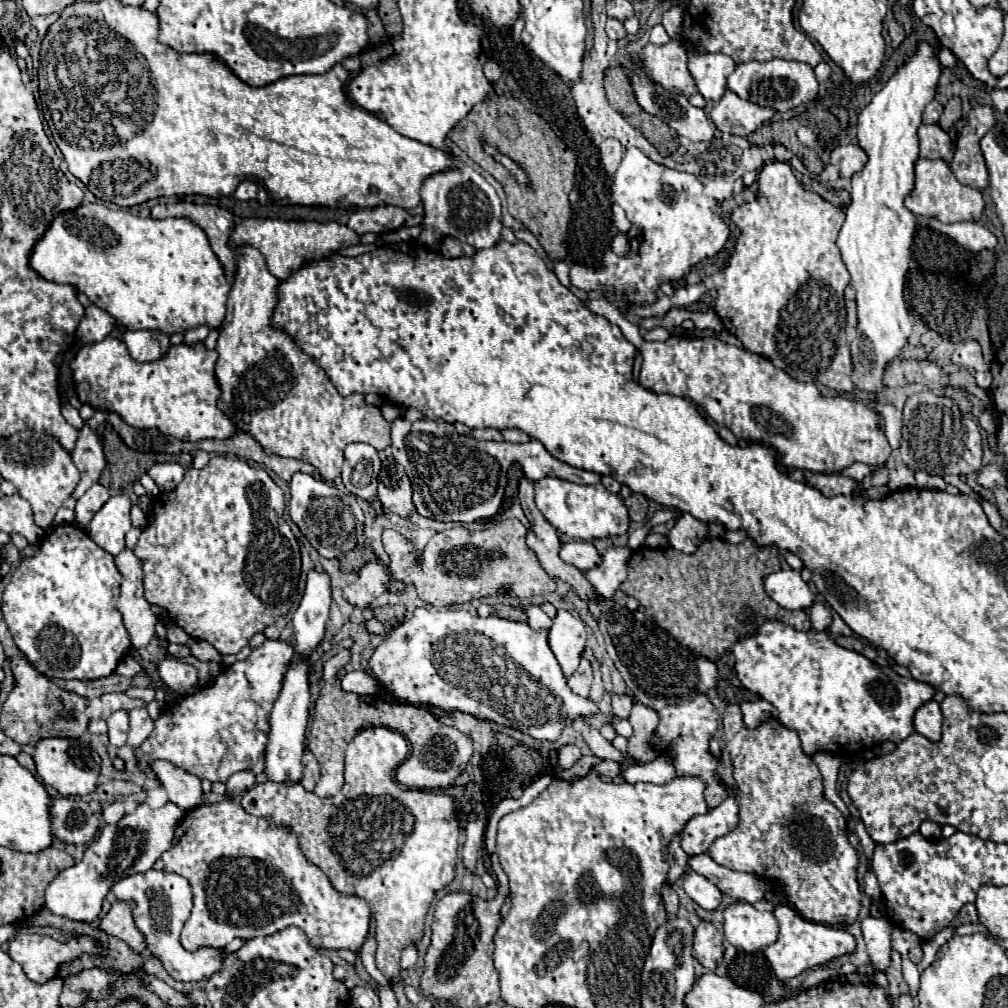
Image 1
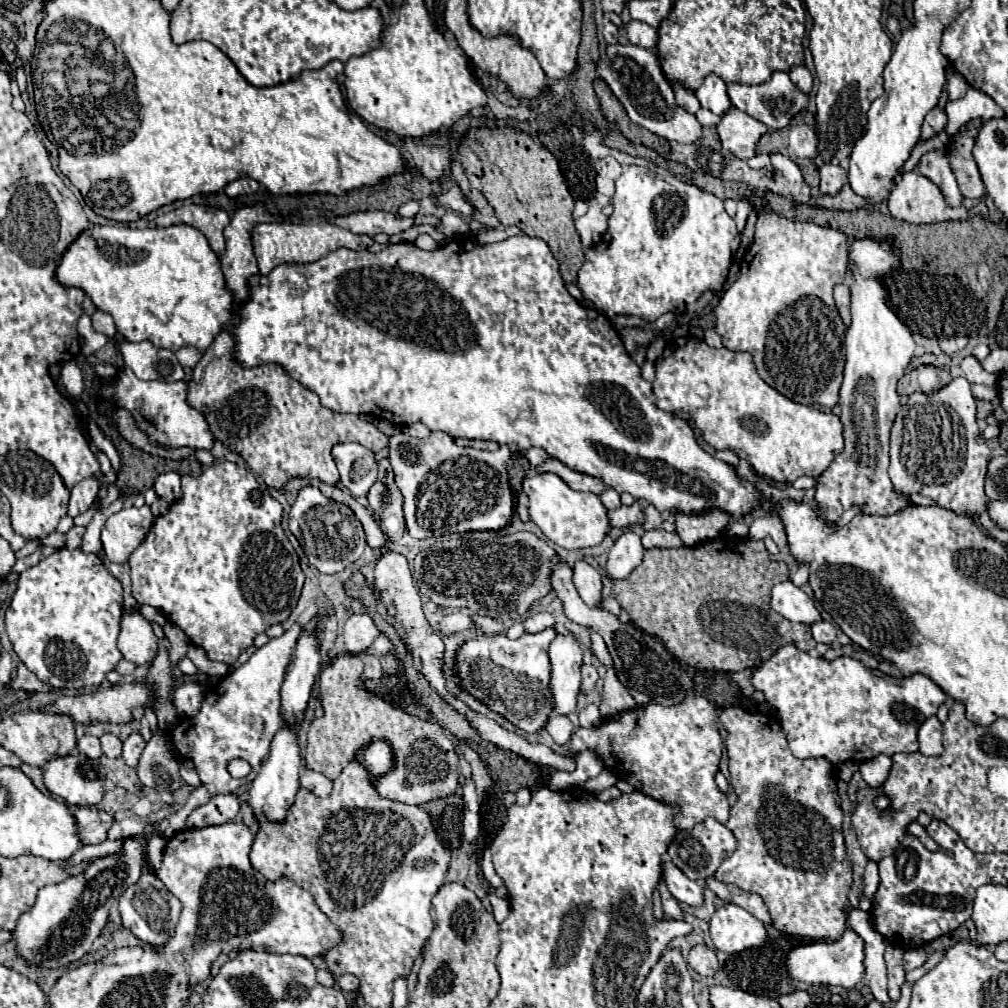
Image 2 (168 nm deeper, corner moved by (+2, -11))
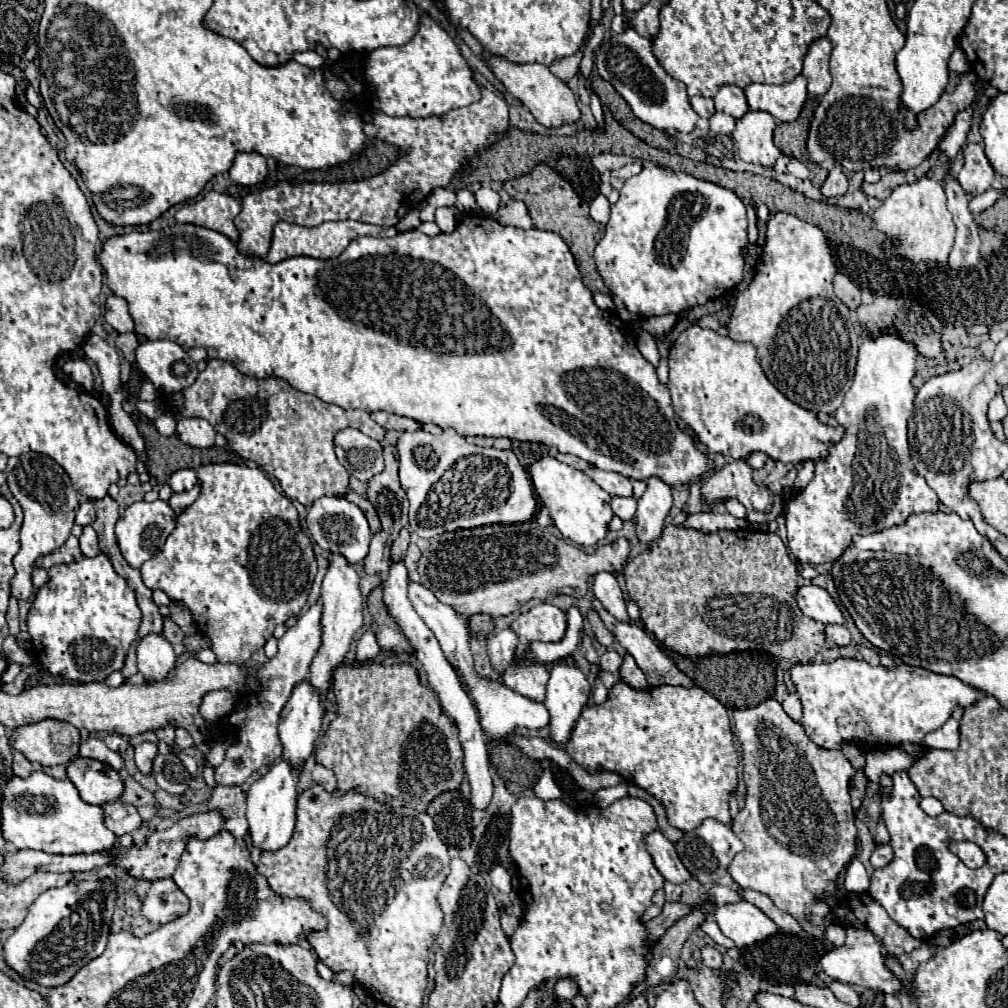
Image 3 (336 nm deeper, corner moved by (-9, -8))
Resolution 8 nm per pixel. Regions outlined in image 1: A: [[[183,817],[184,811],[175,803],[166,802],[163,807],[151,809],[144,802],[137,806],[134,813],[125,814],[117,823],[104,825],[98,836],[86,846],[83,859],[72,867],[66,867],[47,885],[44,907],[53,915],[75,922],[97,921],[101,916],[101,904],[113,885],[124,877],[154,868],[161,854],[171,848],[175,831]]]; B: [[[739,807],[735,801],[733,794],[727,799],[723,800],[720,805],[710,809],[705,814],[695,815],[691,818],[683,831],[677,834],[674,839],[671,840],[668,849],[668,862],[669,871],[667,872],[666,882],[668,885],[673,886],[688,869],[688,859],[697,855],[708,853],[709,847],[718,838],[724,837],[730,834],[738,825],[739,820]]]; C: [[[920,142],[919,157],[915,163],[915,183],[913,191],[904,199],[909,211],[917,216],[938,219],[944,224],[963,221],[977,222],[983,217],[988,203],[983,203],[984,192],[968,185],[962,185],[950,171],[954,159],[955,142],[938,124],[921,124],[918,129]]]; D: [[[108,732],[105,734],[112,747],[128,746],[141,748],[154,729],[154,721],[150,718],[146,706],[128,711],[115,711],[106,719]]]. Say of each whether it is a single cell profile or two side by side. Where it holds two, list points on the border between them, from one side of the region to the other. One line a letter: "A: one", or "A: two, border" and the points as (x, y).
A: one
B: two, border (680, 834), (680, 847), (689, 857)
C: two, border (920, 158), (940, 158), (949, 164)
D: two, border (128, 712), (127, 729), (126, 745)

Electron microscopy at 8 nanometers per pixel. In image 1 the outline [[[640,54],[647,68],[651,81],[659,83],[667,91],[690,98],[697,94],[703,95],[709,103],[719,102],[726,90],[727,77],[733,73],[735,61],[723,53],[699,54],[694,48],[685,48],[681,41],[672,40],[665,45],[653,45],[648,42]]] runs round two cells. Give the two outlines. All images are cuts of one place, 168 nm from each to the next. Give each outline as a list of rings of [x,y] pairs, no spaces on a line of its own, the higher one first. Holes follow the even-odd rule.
[[[672,40],[660,46],[648,42],[642,50],[640,58],[644,60],[651,81],[684,97],[697,94],[695,80],[688,68],[686,48],[681,41]]]
[[[686,48],[688,68],[695,86],[709,103],[719,102],[726,90],[727,77],[733,73],[735,61],[723,53],[699,54]]]

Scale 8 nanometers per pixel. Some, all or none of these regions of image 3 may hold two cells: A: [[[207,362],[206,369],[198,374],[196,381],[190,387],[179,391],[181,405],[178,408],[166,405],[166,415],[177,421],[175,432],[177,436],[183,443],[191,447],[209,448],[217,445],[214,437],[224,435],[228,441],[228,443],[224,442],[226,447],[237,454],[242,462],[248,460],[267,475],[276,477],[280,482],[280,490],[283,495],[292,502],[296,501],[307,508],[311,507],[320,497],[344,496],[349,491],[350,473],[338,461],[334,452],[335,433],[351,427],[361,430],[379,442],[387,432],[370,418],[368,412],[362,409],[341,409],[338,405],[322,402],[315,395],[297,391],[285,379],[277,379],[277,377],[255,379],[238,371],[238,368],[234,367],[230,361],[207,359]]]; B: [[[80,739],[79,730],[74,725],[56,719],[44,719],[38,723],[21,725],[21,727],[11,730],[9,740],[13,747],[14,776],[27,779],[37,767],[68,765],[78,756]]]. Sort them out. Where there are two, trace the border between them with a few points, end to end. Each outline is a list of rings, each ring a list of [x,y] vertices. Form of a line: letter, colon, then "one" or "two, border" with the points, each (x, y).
A: two, border (177, 422), (181, 418), (201, 417), (209, 423), (218, 435)
B: two, border (13, 750), (19, 750), (36, 767)

